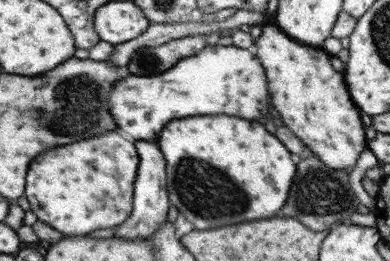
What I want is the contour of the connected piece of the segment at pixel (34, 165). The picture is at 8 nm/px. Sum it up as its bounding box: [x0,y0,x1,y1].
[25,131,138,235]

